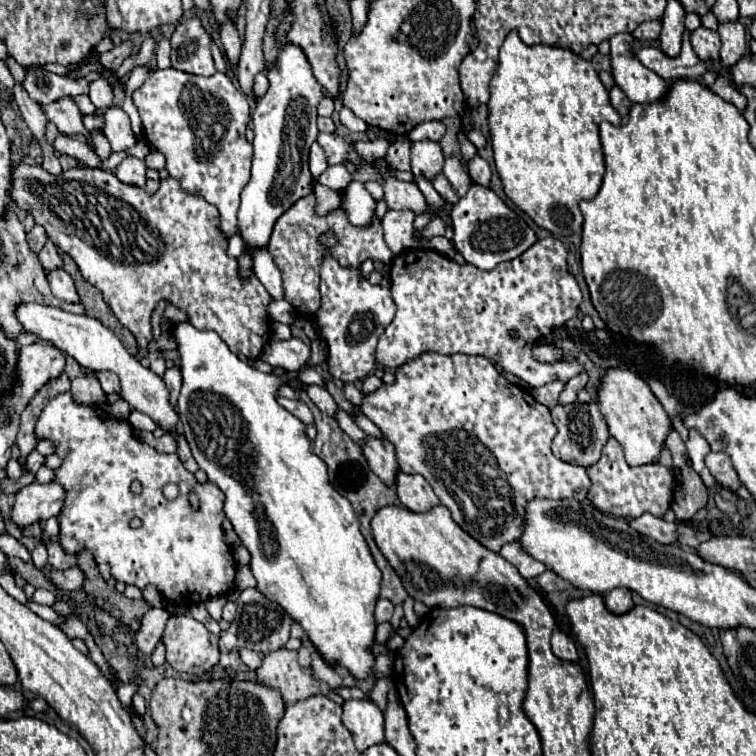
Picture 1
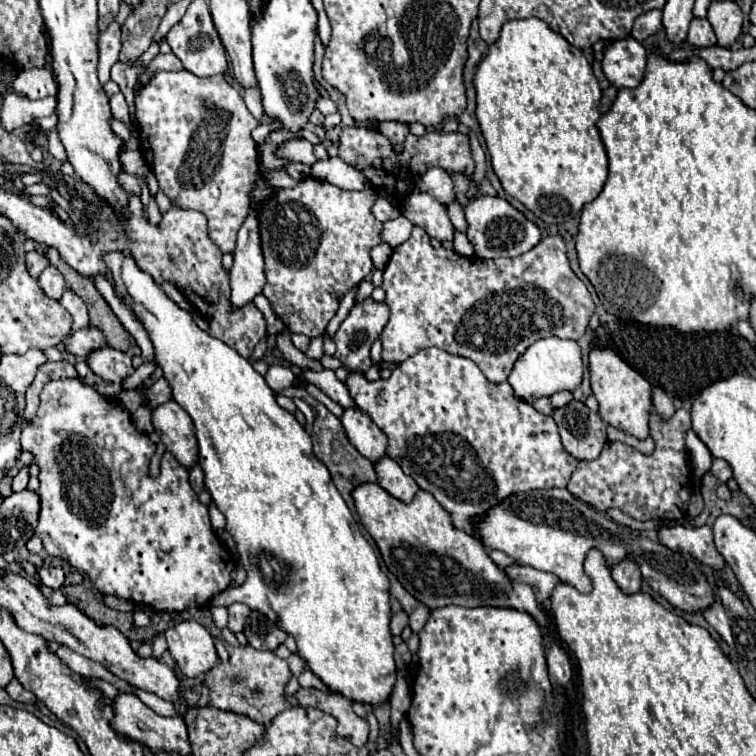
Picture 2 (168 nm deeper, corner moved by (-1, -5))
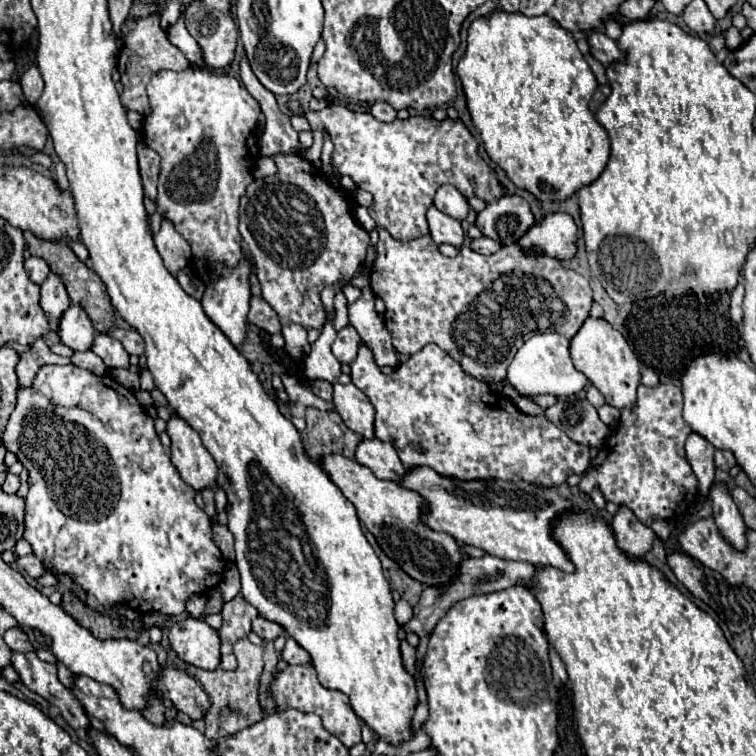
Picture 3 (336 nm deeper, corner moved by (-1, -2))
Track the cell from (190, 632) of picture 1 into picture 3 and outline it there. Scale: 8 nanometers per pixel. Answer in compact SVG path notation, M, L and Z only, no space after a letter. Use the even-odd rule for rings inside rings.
M186 618L170 628L172 650L188 664L202 670L220 666L220 636L202 618Z

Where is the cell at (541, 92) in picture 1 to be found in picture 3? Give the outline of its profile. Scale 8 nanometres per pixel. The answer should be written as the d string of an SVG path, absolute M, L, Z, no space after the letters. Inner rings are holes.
M500 8L492 10L490 16L476 18L468 28L466 52L460 58L456 72L458 72L458 78L462 82L462 90L466 94L466 108L470 112L470 118L472 118L476 130L482 136L482 142L484 142L484 148L486 148L490 160L494 164L498 164L518 188L524 188L524 190L532 192L538 200L566 200L576 190L580 190L582 186L594 182L602 174L602 170L606 168L606 162L610 158L610 140L608 140L608 134L606 134L604 126L594 118L594 114L588 108L590 98L592 98L598 82L596 82L590 66L586 64L584 56L580 54L572 34L566 32L554 18L550 18L550 16L534 16L534 18L530 18L530 16L524 16L520 12L504 12Z

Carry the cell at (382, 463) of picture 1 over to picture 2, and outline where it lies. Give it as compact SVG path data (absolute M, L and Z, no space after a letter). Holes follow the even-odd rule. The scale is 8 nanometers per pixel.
M344 409L342 425L346 427L346 435L350 443L358 449L362 457L370 459L370 463L378 463L378 459L386 457L388 439L364 411Z

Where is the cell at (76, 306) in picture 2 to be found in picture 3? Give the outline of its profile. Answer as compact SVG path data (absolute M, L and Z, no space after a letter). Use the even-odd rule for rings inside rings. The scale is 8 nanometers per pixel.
M70 306L60 320L58 336L60 336L62 344L68 346L70 350L86 352L92 348L96 330L94 330L90 318L86 316L86 312L82 310L82 306Z

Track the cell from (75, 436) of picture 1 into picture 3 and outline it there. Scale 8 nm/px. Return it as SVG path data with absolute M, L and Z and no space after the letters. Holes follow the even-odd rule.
M46 364L38 370L34 376L34 382L30 388L18 388L18 402L16 410L10 414L10 420L2 434L2 444L6 450L14 452L18 462L28 470L28 496L26 496L26 516L24 516L24 538L32 546L32 554L42 560L42 564L54 572L54 574L68 574L84 592L94 596L102 606L112 606L118 602L126 602L136 612L162 612L168 616L178 616L184 612L186 598L192 594L204 594L212 586L216 586L224 572L224 560L218 550L218 546L212 540L212 524L210 518L202 508L196 506L194 494L196 490L188 486L176 466L170 460L170 452L162 446L152 416L146 414L142 404L136 400L134 392L120 386L112 376L96 376L92 372L86 372L74 364L56 366Z

